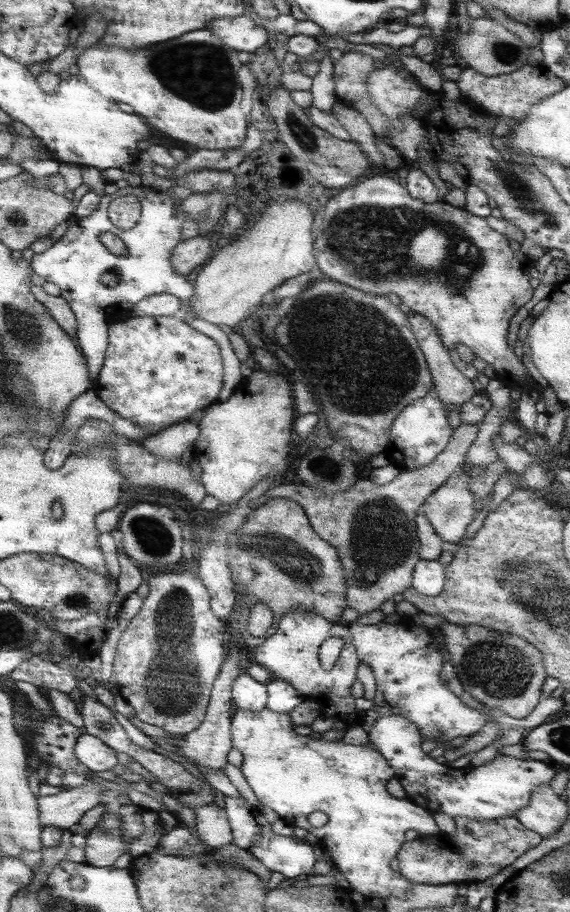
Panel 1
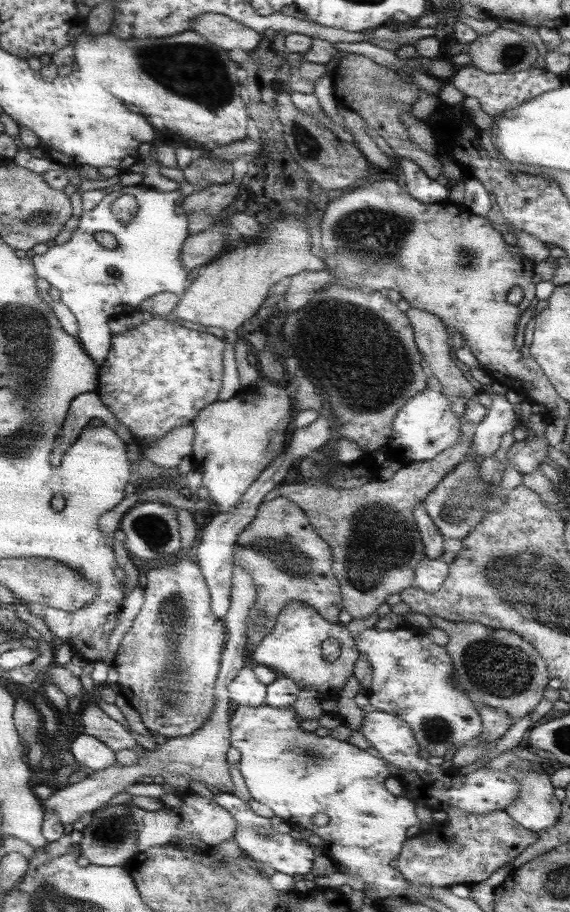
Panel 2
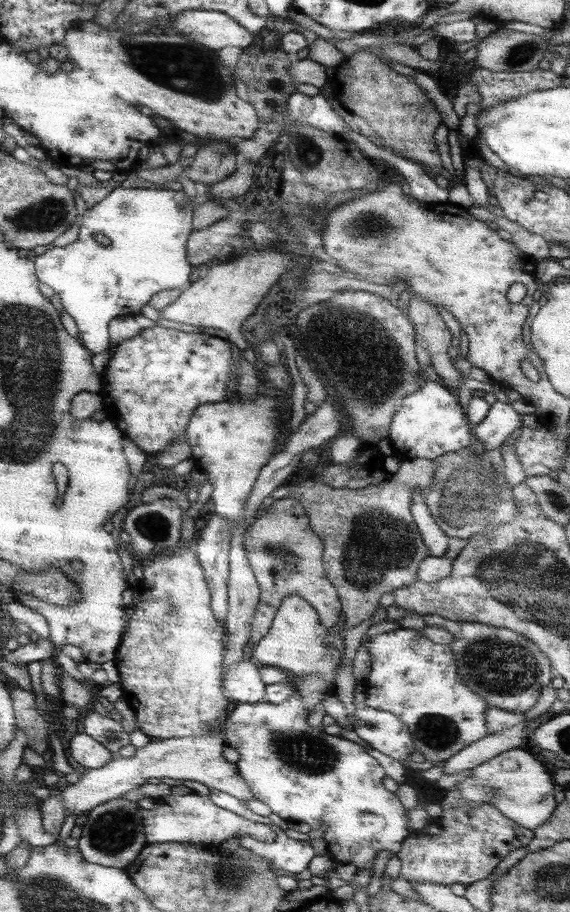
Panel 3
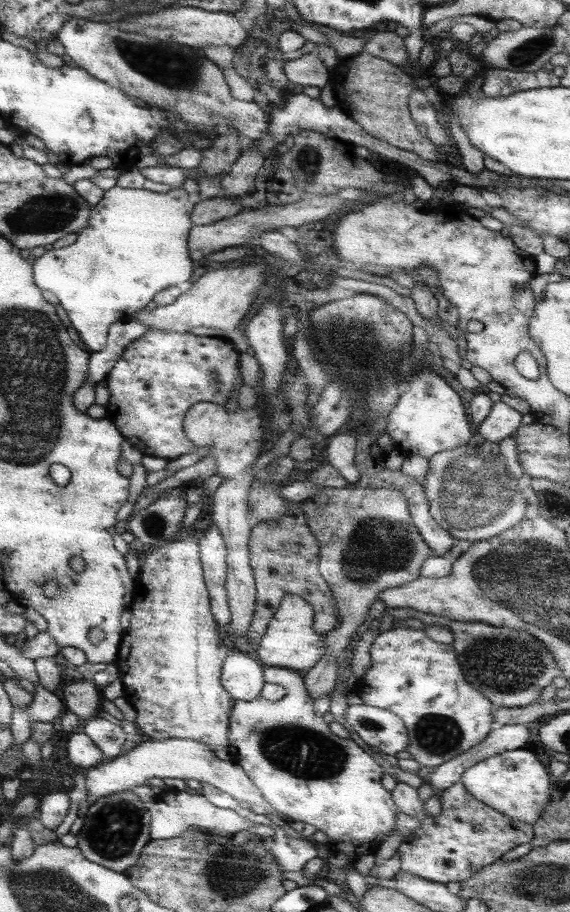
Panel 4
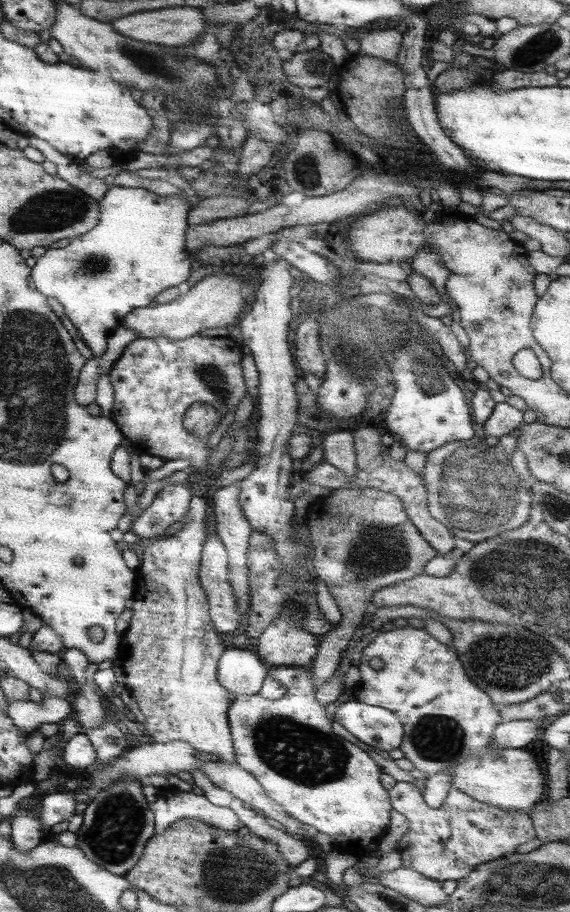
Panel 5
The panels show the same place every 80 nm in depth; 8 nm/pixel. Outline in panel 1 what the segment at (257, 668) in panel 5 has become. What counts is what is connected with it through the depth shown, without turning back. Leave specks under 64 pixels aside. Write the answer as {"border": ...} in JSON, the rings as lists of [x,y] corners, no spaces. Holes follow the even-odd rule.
{"border":[[[241,674],[230,686],[230,697],[237,709],[259,712],[266,705],[266,688],[248,674]]]}

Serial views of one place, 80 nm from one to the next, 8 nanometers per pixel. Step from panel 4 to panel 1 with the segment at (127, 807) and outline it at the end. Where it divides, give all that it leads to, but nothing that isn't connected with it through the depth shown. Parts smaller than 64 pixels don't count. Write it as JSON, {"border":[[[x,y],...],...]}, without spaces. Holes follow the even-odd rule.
{"border":[[[103,814],[85,836],[84,863],[97,868],[111,867],[121,854],[127,852],[121,836],[118,814]]]}

